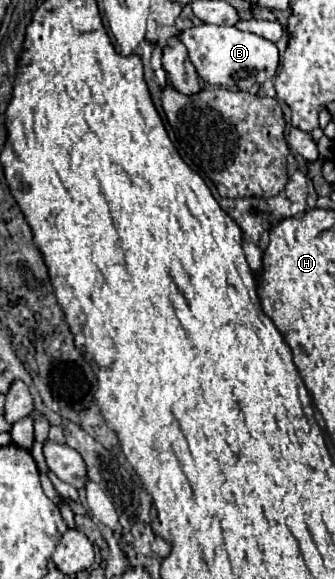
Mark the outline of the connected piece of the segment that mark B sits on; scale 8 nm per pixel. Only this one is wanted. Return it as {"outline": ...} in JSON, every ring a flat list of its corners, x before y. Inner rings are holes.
{"outline":[[200,24,192,30,184,30,178,34,182,44,188,50,188,56,198,72,208,84,234,88,234,90,248,90,254,84,262,84,274,78,280,56,274,42,252,34,242,32,236,26,214,26,214,24]]}

